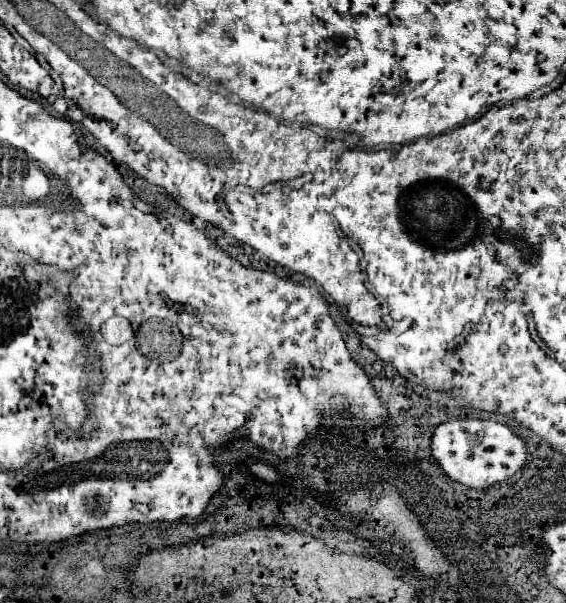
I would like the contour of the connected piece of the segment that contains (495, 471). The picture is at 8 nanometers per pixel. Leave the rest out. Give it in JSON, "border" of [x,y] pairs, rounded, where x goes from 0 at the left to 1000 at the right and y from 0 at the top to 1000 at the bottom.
{"border":[[[795,697],[777,703],[763,723],[763,753],[802,799],[841,813],[905,793],[929,766],[926,733],[898,706],[873,697]]]}

